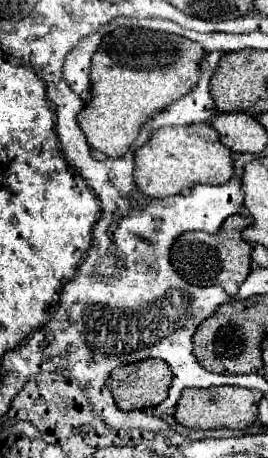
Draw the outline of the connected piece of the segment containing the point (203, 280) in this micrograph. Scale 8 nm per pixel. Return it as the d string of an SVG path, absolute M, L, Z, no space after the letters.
M228 216L226 222L220 226L218 234L208 234L208 232L184 232L182 236L176 238L170 250L170 264L174 270L190 284L194 286L222 286L228 296L236 296L240 284L250 272L250 254L252 254L252 244L242 240L242 230L252 224L250 216Z

